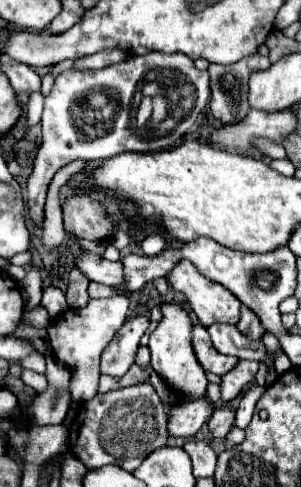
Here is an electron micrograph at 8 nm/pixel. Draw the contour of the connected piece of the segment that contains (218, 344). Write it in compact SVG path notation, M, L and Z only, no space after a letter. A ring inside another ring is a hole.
M224 324L208 326L208 334L212 336L212 344L220 354L262 362L268 368L266 386L276 382L276 372L270 368L270 358L268 358L268 352L266 352L266 346L262 340L256 340L256 342L248 340L248 338L244 338L244 334L238 332L236 326L224 326Z

